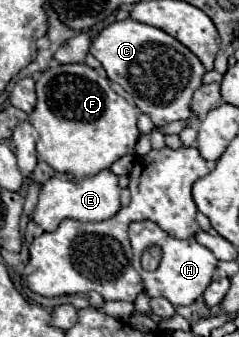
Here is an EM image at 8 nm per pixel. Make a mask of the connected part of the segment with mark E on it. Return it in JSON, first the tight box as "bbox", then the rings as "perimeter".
{"bbox":[33,169,121,231],"perimeter":[[[109,169],[75,181],[63,181],[59,177],[51,177],[39,191],[39,203],[33,211],[33,221],[41,225],[45,231],[55,231],[63,219],[77,219],[77,221],[105,221],[111,219],[119,209],[119,195],[121,187],[117,183],[117,175]]]}

